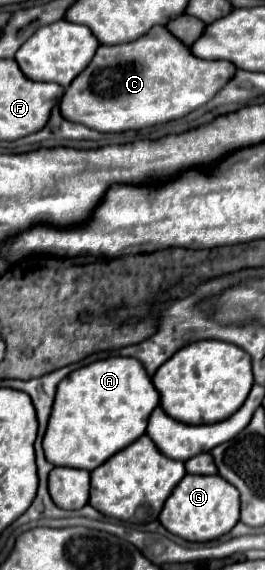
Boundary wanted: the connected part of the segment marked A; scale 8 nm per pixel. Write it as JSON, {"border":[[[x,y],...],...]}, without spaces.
{"border":[[[108,357],[76,369],[58,385],[54,409],[42,441],[46,459],[52,465],[92,471],[146,433],[148,417],[158,403],[160,395],[138,359]]]}

